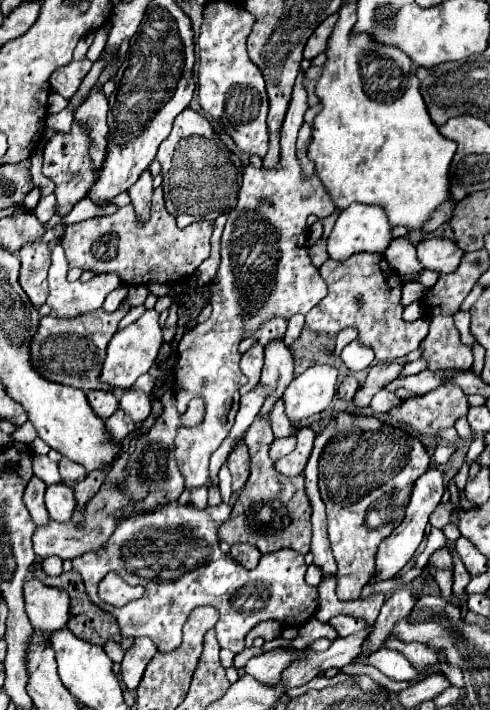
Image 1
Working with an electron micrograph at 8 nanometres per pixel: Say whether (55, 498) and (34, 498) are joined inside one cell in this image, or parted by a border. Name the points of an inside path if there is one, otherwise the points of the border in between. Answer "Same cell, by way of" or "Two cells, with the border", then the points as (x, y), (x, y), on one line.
Two cells, with the border (47, 487), (45, 493), (45, 505), (48, 509), (51, 521)

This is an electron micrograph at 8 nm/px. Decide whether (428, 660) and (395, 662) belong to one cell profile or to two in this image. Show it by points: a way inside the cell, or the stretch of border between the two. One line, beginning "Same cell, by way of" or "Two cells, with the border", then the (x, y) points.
Two cells, with the border (384, 646), (389, 648), (389, 650), (401, 652), (411, 661), (411, 665), (422, 674)

